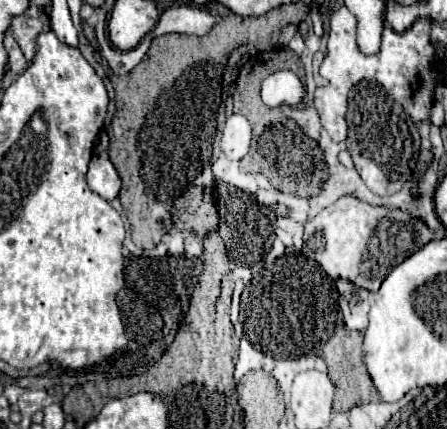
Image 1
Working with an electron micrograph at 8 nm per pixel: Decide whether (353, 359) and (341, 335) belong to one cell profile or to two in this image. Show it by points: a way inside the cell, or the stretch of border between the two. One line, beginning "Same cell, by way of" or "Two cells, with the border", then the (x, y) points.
Same cell, by way of (347, 348)

